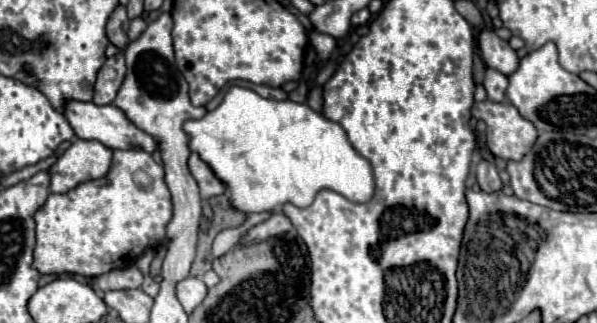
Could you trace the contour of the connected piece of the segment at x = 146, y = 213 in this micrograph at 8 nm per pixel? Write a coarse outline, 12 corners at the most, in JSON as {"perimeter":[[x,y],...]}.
{"perimeter":[[142,150],[36,210],[32,266],[96,278],[164,244]]}

